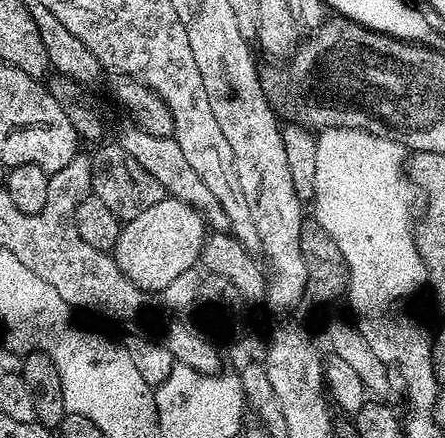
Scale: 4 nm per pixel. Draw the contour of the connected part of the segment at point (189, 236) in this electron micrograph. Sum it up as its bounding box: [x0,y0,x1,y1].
[111,196,207,291]

